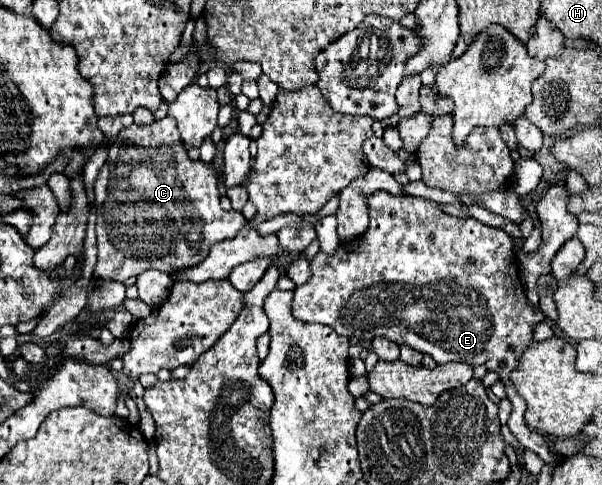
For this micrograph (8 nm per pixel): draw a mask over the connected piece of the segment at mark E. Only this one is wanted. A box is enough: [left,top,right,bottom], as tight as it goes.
[293,191,553,463]

